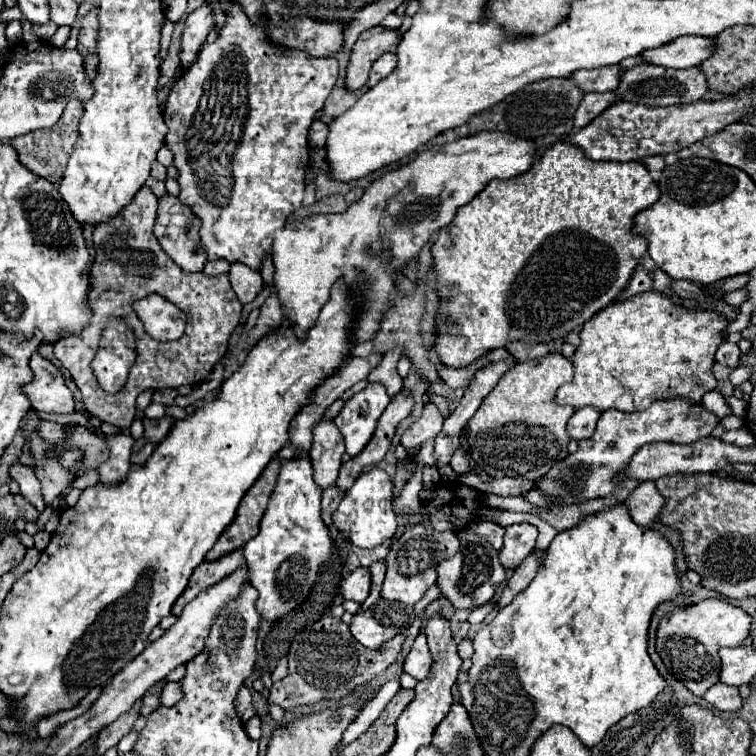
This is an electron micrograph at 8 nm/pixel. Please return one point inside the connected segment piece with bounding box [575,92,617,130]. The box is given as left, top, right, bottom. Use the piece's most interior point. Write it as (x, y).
(593, 104)

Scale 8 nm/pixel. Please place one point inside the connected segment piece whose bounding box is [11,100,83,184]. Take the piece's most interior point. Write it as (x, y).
(45, 152)

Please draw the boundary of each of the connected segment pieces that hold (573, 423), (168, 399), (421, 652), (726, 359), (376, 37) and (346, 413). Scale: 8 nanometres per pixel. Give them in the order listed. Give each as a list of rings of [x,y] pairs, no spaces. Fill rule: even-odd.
[[[585,406],[585,408],[577,410],[577,412],[571,416],[569,424],[567,424],[567,430],[569,430],[571,438],[583,440],[583,438],[591,436],[593,430],[595,430],[595,424],[597,424],[597,420],[599,420],[599,416],[601,416],[601,412],[599,412],[597,408],[593,408],[593,406]]]
[[[172,388],[156,390],[153,394],[152,402],[169,406],[174,403],[174,400],[178,394],[178,390]]]
[[[419,632],[419,636],[415,638],[413,642],[413,648],[411,652],[407,654],[405,658],[405,664],[403,664],[403,670],[407,674],[411,674],[413,678],[417,680],[423,680],[429,676],[429,668],[433,664],[433,658],[431,658],[431,652],[427,648],[427,638],[423,632]]]
[[[723,342],[715,354],[715,360],[723,366],[729,366],[729,368],[737,368],[737,360],[739,360],[741,352],[737,348],[737,344],[731,344],[731,342]]]
[[[381,26],[359,34],[347,66],[347,78],[345,78],[347,90],[355,92],[361,86],[365,86],[371,64],[387,50],[393,50],[397,42],[399,42],[397,30],[385,30]]]
[[[367,384],[367,388],[343,404],[333,422],[343,434],[345,450],[349,456],[359,454],[367,446],[387,404],[389,396],[383,384]]]

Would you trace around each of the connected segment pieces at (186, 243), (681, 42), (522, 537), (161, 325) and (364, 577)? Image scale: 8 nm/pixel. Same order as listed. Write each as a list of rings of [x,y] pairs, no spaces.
[[[165,194],[159,198],[159,210],[157,210],[157,220],[155,220],[155,236],[161,244],[161,248],[167,252],[167,256],[181,266],[183,272],[201,272],[205,264],[205,254],[203,248],[199,246],[199,218],[191,214],[189,206],[183,206],[175,196]]]
[[[677,38],[659,50],[643,52],[649,64],[665,68],[691,68],[715,54],[715,38]]]
[[[513,524],[507,526],[505,532],[505,546],[499,554],[505,568],[517,568],[527,554],[535,548],[537,528],[531,524]]]
[[[157,294],[135,302],[135,312],[147,334],[151,334],[155,340],[175,340],[181,338],[185,330],[185,314]]]
[[[357,568],[341,582],[341,596],[345,600],[363,602],[369,596],[369,586],[371,586],[369,570],[367,568]]]

